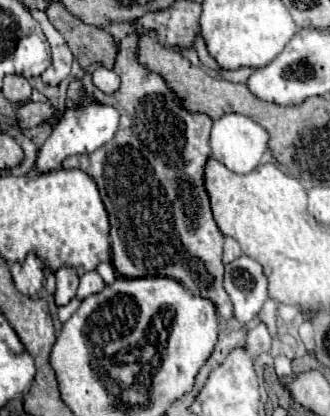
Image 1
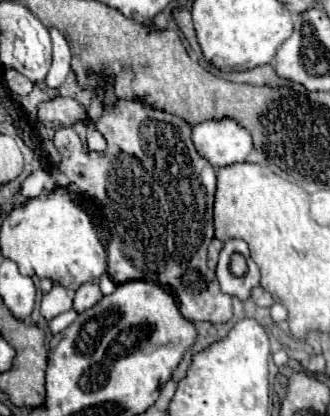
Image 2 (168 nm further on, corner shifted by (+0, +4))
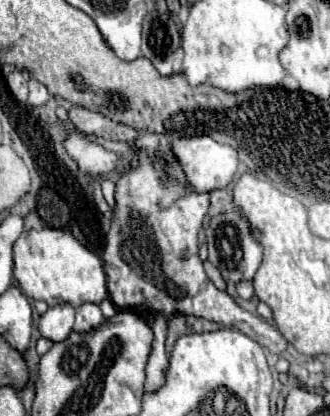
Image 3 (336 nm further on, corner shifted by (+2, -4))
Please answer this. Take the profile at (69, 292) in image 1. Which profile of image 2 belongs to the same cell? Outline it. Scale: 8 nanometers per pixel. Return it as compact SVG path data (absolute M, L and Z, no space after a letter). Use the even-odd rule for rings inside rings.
M53 286L51 292L43 296L43 302L41 302L41 314L43 314L43 318L51 320L51 318L71 310L73 296L75 296L73 290L63 288L63 286Z

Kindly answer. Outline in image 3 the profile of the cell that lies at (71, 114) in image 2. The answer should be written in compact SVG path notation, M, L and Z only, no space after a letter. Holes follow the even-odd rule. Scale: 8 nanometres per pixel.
M73 106L69 110L69 122L83 134L95 134L113 142L133 142L139 136L137 130L125 128L125 124L111 122L109 118L81 106Z

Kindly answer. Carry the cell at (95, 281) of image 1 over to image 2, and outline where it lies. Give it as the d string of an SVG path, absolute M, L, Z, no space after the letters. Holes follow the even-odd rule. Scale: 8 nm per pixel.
M83 284L77 294L75 294L75 302L73 302L73 310L79 314L79 312L85 312L87 308L93 308L99 300L101 300L101 290L97 284Z

